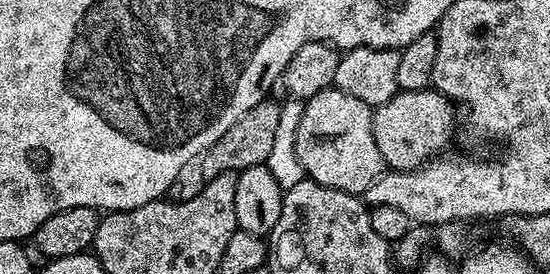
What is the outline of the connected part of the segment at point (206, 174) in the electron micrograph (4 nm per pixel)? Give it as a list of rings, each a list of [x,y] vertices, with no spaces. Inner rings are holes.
[[[264,101],[253,105],[249,113],[237,117],[225,133],[209,149],[201,149],[194,157],[189,157],[185,165],[181,165],[181,173],[177,173],[175,183],[169,192],[170,198],[174,202],[189,201],[213,181],[213,177],[221,177],[221,173],[241,172],[249,169],[253,165],[264,165],[267,162],[270,151],[273,149],[273,140],[277,133],[277,121],[281,117],[279,112],[280,104],[275,101]]]

